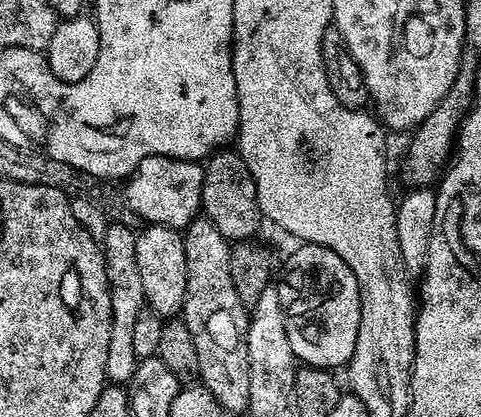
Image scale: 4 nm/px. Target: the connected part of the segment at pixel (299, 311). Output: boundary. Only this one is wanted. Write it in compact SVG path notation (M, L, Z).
M301 243L296 247L298 249L285 261L281 281L276 282L287 323L287 339L291 343L291 351L302 366L313 365L317 369L337 371L340 365L341 368L348 366L351 355L355 351L355 335L359 335L361 314L359 283L351 267L347 267L347 263L343 263L343 259L335 255L335 251L312 243Z

